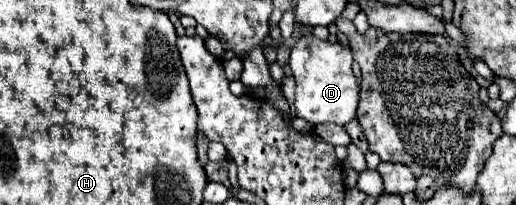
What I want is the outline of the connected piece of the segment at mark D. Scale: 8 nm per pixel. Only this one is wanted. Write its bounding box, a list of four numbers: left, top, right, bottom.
[289,36,359,126]

